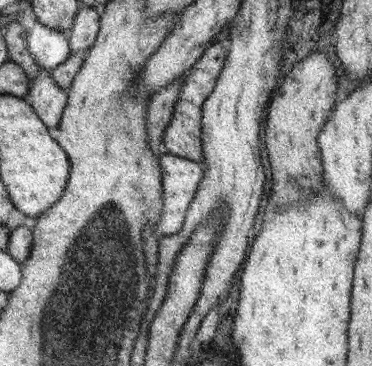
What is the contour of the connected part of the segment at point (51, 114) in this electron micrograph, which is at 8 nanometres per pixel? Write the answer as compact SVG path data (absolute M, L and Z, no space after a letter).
M41 68L38 76L32 79L28 94L23 96L30 102L35 113L49 130L57 127L66 108L67 94L51 77L51 71Z

